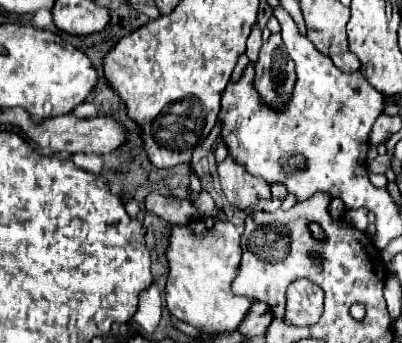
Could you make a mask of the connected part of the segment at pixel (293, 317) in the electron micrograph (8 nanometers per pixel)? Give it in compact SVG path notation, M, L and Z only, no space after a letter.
M298 279L288 287L284 319L286 323L296 327L314 325L322 317L322 303L324 303L322 289L306 279Z

